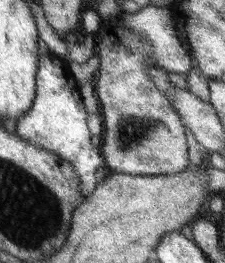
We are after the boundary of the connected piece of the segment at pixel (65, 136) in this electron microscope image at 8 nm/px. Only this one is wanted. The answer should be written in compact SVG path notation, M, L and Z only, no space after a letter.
M48 52L41 57L37 84L37 97L34 98L33 106L22 117L17 118L16 131L22 139L28 139L30 143L69 160L81 176L82 191L85 192L85 196L90 195L97 189L96 173L100 169L105 169L107 172L107 167L104 156L100 155L100 149L96 145L92 147L90 128L86 127L88 113L84 109L78 85L70 69Z

